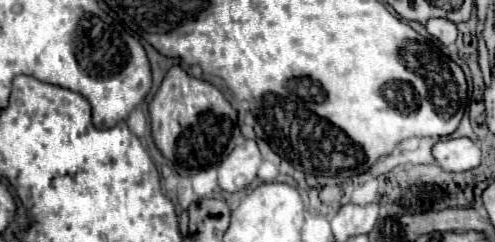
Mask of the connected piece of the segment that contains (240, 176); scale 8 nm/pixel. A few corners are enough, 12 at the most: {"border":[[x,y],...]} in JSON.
{"border":[[246,140],[220,164],[220,188],[238,192],[254,182],[262,156]]}

